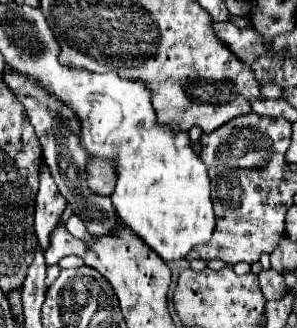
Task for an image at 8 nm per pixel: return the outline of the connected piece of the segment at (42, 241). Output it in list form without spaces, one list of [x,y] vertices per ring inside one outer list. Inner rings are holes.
[[[42,161],[40,163],[40,189],[36,195],[36,221],[34,221],[34,231],[38,245],[48,247],[48,237],[52,229],[56,227],[62,211],[66,207],[66,199],[60,195],[56,183],[52,181],[48,165]]]

